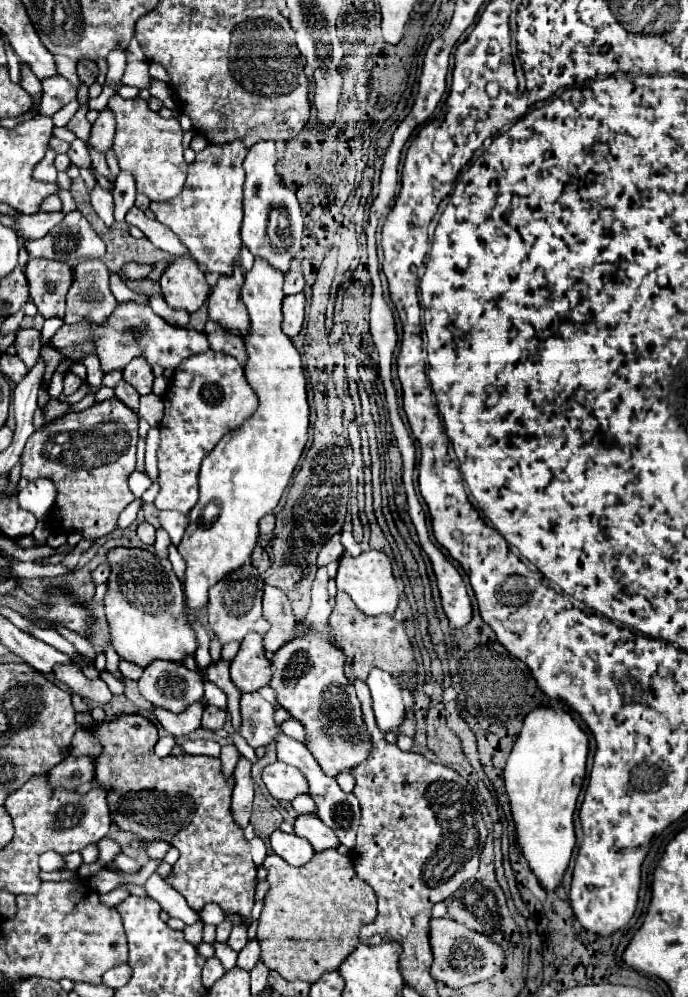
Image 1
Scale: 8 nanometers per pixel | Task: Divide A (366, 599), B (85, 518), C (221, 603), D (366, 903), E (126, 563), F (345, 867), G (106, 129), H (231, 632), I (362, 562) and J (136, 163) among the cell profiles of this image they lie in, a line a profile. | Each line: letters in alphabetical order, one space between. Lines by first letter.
A I
B
C H
D F
E
G
J

